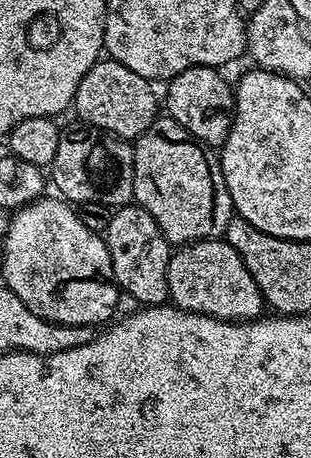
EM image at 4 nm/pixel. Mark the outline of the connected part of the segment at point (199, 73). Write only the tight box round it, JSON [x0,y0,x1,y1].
[163,65,234,147]

